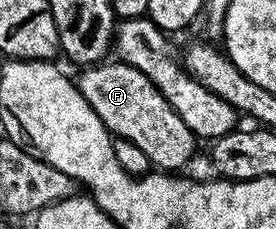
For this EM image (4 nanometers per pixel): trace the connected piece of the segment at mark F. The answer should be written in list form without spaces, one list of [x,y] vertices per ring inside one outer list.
[[[119,59],[89,65],[79,70],[80,94],[94,107],[94,115],[102,121],[113,137],[130,139],[146,154],[149,166],[160,171],[180,171],[196,153],[198,138],[182,123],[178,111],[166,103],[162,91],[134,67]]]

